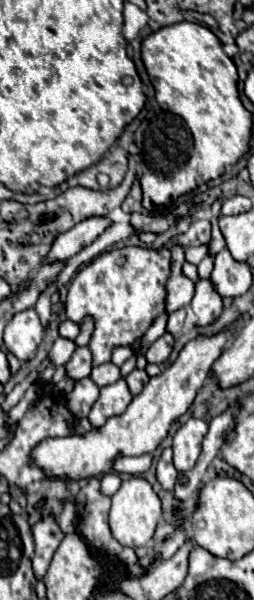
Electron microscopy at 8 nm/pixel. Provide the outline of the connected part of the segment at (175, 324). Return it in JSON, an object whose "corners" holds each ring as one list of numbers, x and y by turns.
{"corners":[[178,309,178,311,170,313,170,317,168,317,168,325,166,325,166,331,168,331,170,335,176,337,176,335,182,331,182,323,184,323,184,309]]}

